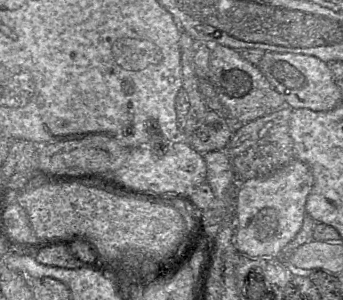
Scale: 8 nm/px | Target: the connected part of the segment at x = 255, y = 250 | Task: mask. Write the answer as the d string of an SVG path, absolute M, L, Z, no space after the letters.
M294 158L283 168L268 177L239 182L235 204L236 248L241 254L258 258L278 258L283 248L300 231L306 216L306 201L314 184L314 177L307 164Z

